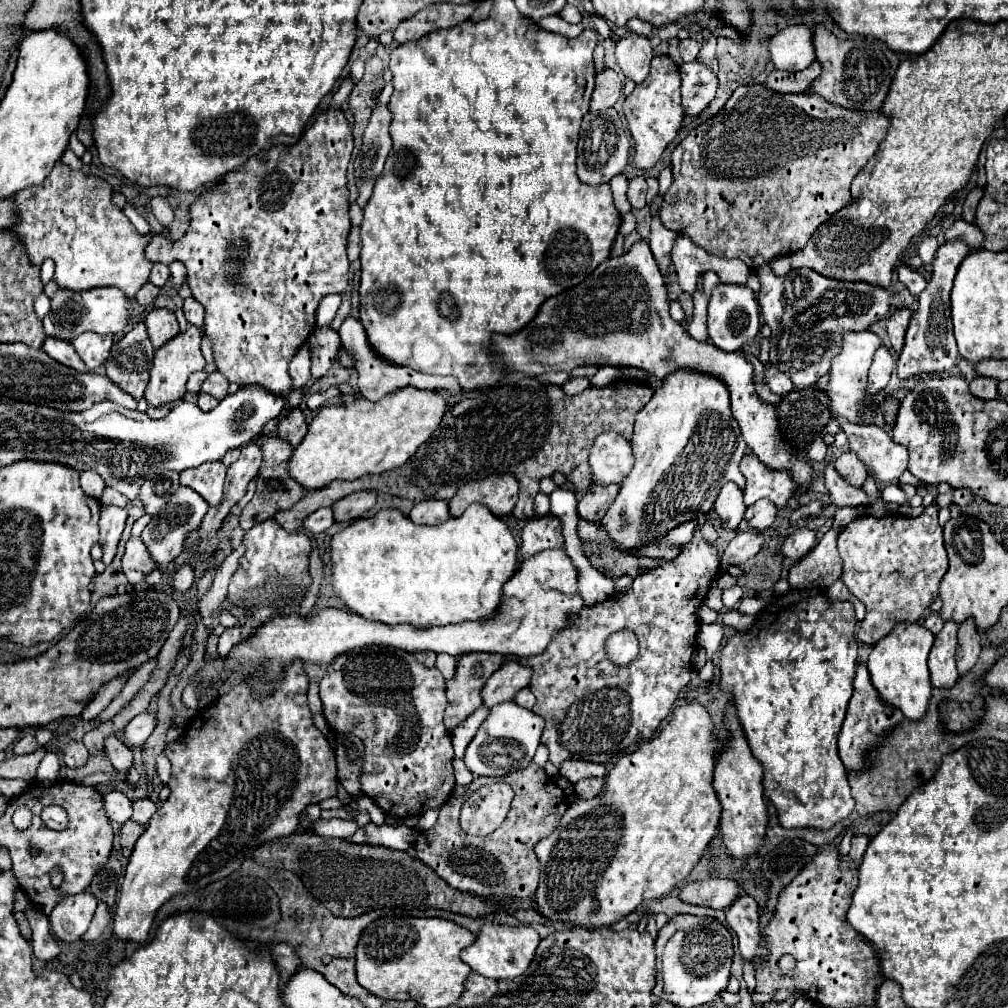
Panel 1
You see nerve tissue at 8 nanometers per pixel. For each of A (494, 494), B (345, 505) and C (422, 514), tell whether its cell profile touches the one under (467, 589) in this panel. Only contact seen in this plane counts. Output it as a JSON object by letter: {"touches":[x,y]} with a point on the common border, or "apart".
{"A":{"touches":[484,505]},"B":{"touches":[354,520]},"C":{"touches":[427,524]}}

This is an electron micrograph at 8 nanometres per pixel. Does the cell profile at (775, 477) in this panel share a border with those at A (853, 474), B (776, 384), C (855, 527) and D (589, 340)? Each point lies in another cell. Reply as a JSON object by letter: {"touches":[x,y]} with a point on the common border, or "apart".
{"A":"apart","B":"apart","C":"apart","D":{"touches":[774,470]}}

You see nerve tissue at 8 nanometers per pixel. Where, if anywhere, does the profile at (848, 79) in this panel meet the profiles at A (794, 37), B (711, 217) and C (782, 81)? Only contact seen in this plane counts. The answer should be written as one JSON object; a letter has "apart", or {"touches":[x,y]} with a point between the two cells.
{"A":{"touches":[813,44]},"B":{"touches":[841,105]},"C":{"touches":[818,76]}}

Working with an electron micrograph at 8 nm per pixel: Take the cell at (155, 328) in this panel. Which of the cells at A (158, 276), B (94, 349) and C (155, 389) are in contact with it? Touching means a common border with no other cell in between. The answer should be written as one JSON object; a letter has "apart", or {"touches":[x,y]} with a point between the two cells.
{"A":"apart","B":"apart","C":{"touches":[169,341]}}

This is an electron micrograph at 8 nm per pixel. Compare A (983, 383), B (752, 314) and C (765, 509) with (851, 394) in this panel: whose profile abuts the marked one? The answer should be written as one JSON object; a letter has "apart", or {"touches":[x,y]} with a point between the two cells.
{"A":"apart","B":"apart","C":"apart"}

